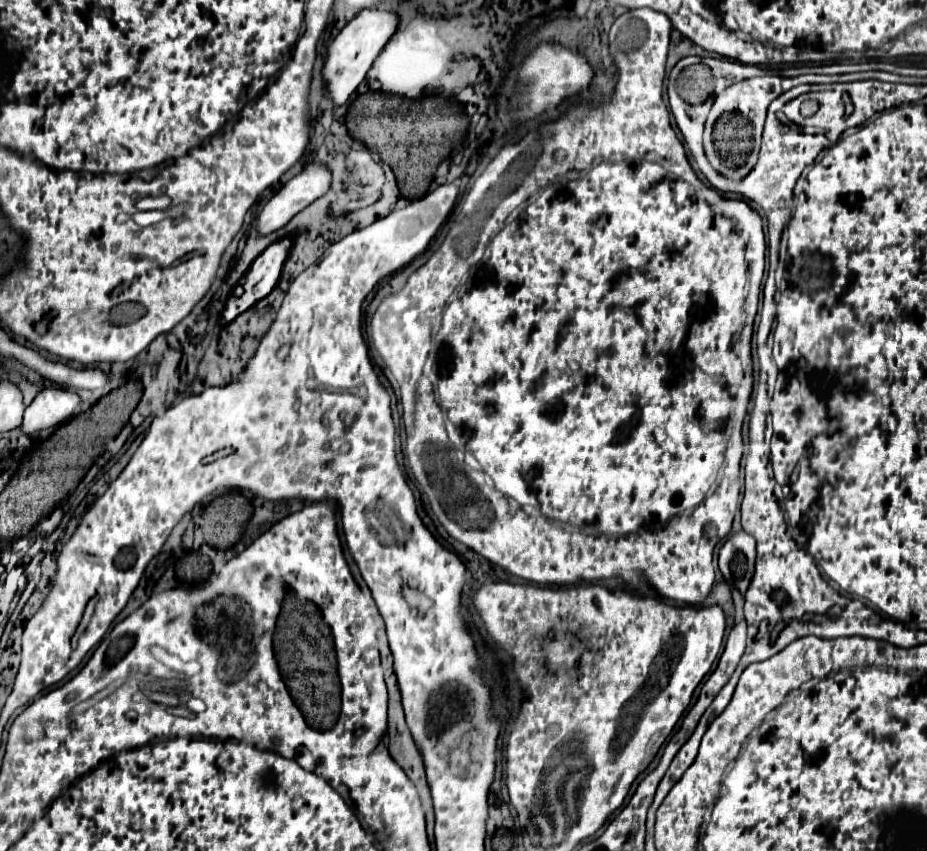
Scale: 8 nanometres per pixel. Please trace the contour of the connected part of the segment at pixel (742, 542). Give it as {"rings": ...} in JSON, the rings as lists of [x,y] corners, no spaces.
{"rings":[[[738,531],[730,535],[730,539],[722,545],[718,565],[722,573],[730,573],[730,583],[736,585],[742,593],[746,593],[754,575],[754,559],[756,539],[746,531]]]}

